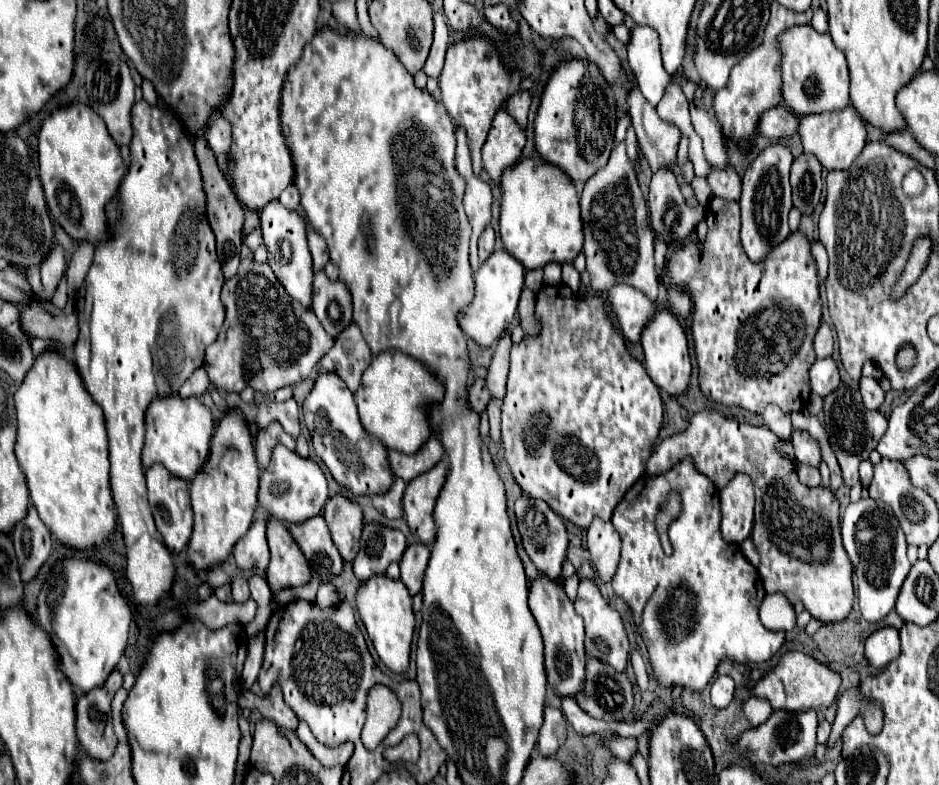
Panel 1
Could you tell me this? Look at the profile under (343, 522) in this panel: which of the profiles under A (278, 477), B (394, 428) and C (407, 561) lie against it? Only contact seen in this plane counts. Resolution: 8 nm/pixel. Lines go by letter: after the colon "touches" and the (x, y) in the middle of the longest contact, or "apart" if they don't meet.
A: touches (325, 503)
B: apart
C: apart

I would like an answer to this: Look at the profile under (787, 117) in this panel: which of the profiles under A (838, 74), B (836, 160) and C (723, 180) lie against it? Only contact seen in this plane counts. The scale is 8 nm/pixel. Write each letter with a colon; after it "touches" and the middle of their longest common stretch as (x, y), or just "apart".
A: touches (790, 109)
B: touches (799, 125)
C: apart

